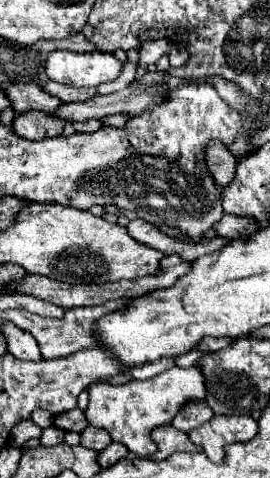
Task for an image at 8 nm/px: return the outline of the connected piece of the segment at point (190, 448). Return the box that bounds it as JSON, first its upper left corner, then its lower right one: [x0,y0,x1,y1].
[152,426,202,460]

